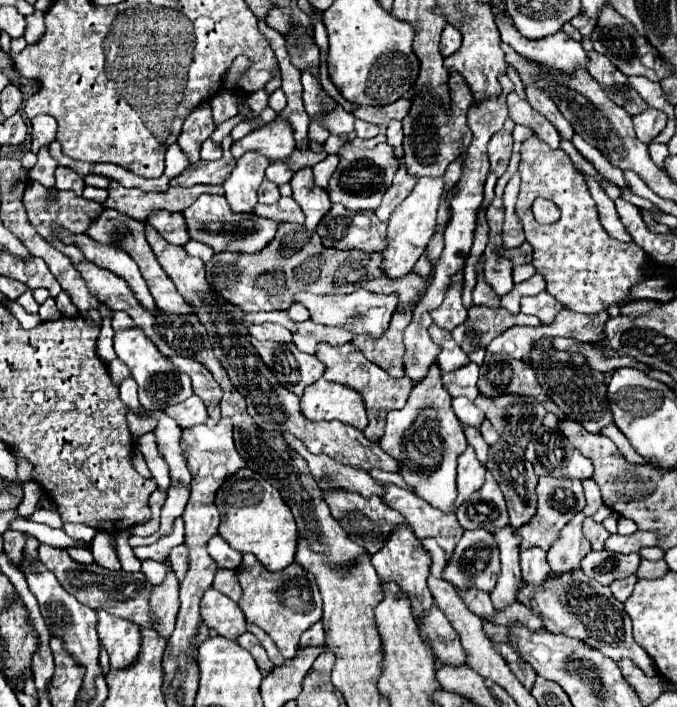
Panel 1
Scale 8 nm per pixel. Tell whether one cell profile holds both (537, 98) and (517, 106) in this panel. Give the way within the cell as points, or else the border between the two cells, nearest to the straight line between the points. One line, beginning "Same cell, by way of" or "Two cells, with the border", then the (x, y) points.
Two cells, with the border (526, 98), (534, 109), (537, 109), (554, 125), (561, 136)

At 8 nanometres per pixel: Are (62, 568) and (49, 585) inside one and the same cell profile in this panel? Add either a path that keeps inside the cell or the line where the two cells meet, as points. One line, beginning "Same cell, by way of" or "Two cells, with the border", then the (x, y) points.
Two cells, with the border (38, 558), (54, 573), (68, 593), (71, 593), (84, 605), (89, 605), (92, 609), (96, 610)

